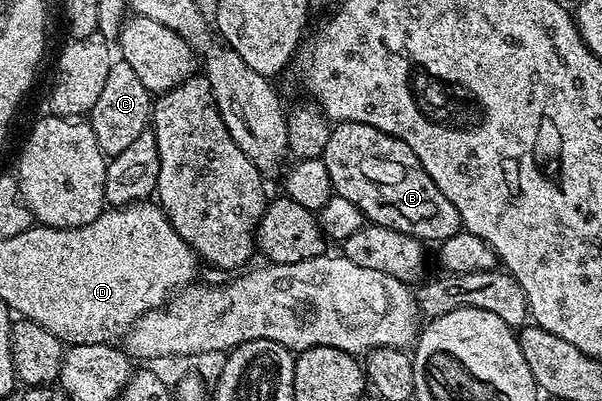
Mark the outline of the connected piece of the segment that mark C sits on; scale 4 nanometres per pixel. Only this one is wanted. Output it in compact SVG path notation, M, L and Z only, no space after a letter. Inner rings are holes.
M121 57L115 58L108 69L104 89L88 114L90 128L96 135L96 145L100 145L103 155L107 157L124 153L124 149L128 149L128 145L132 145L132 141L136 141L136 137L147 130L151 119L151 91L144 89L140 77L136 77L136 72L132 70L132 65L128 65Z

